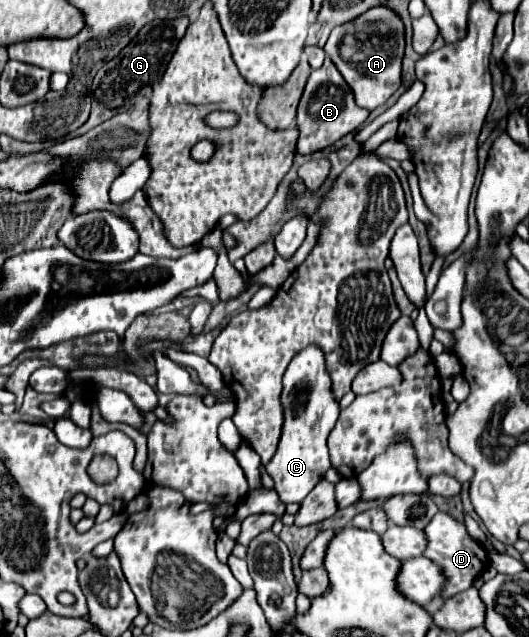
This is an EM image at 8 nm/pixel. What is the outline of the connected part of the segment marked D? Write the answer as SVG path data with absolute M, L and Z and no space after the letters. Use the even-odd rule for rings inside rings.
M437 513L437 517L433 517L433 521L429 521L429 525L425 527L425 535L427 535L429 545L425 547L423 557L431 559L435 565L441 567L441 573L445 573L445 589L437 595L439 601L445 601L445 599L469 589L473 579L485 571L485 567L489 563L487 551L467 535L467 529L463 523L455 521L447 513Z

